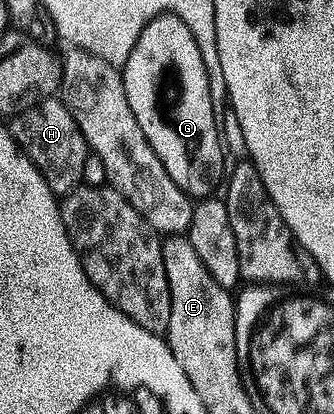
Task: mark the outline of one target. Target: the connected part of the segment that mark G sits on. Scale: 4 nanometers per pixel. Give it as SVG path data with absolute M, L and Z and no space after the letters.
M154 16L139 43L135 43L135 51L131 51L131 59L123 67L123 76L127 103L131 103L131 111L135 111L135 119L139 119L143 135L147 135L147 143L155 147L155 155L167 167L167 175L194 199L214 196L217 184L220 181L222 184L227 173L227 153L212 110L207 69L191 27L178 17Z

